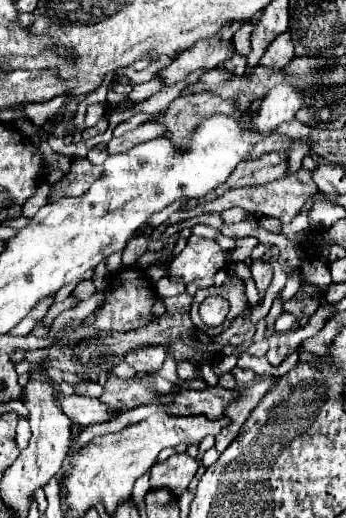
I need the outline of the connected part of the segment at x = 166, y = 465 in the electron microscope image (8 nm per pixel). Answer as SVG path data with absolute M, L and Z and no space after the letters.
M187 452L173 454L165 462L153 464L149 484L151 484L151 488L169 486L173 490L173 494L181 496L187 490L191 478L195 476L197 468L199 468L199 462L195 458L191 458Z

